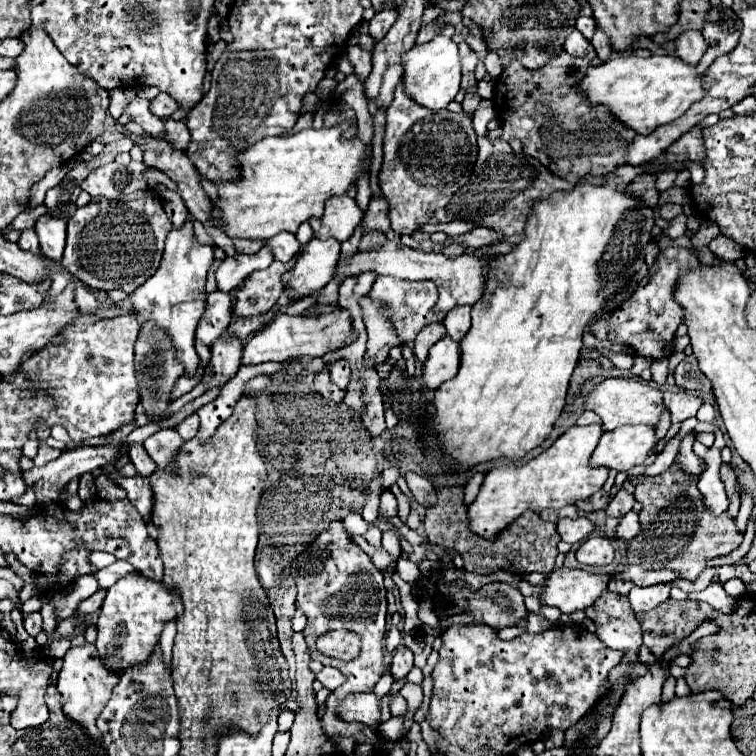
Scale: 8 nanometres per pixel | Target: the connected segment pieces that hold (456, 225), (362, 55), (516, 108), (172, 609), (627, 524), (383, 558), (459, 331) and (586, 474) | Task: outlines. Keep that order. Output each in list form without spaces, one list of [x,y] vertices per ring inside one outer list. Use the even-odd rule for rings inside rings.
[[[456,219],[450,223],[445,224],[439,223],[432,225],[431,223],[427,223],[426,225],[420,225],[417,231],[424,231],[430,234],[443,231],[448,236],[457,236],[471,231],[474,227],[476,227],[476,225],[473,223],[466,223],[466,221],[460,221],[460,219]]]
[[[356,45],[356,47],[348,47],[346,49],[346,55],[354,63],[354,73],[360,75],[360,81],[364,81],[368,77],[368,73],[370,73],[372,53],[366,51],[366,49],[362,49],[360,45]]]
[[[560,53],[552,57],[550,63],[546,63],[542,69],[530,71],[520,61],[512,61],[500,75],[498,85],[494,87],[494,107],[496,115],[502,123],[502,139],[520,139],[524,143],[524,153],[538,159],[544,167],[548,167],[552,173],[558,173],[566,181],[584,181],[586,175],[606,175],[620,167],[624,163],[626,145],[634,139],[634,131],[626,129],[622,123],[618,123],[610,111],[602,105],[590,107],[590,103],[584,99],[582,93],[578,93],[576,85],[586,75],[586,69],[590,65],[598,65],[598,59],[586,63],[584,59],[570,57],[568,53]]]
[[[132,573],[120,579],[108,589],[106,601],[98,617],[98,641],[96,649],[104,665],[112,673],[120,673],[130,665],[142,665],[154,653],[154,647],[168,621],[174,621],[182,613],[182,601],[176,593],[168,591],[164,583],[150,581],[142,573]]]
[[[630,511],[630,513],[626,513],[626,515],[620,519],[620,525],[618,525],[618,529],[616,529],[616,535],[618,535],[618,539],[622,539],[624,543],[630,543],[640,531],[642,531],[640,519],[638,519],[638,515],[636,515],[634,511]]]
[[[354,537],[354,543],[358,545],[358,547],[362,547],[366,554],[371,558],[373,564],[379,569],[383,570],[386,568],[396,569],[397,561],[394,561],[393,556],[391,556],[385,549],[382,547],[374,548],[370,547],[366,541],[364,541],[364,537]]]
[[[470,305],[454,307],[452,313],[448,313],[444,319],[444,327],[454,341],[460,341],[470,329]]]
[[[600,425],[588,427],[570,427],[564,435],[560,435],[550,449],[546,449],[536,459],[528,461],[522,467],[498,467],[484,477],[480,493],[476,501],[468,507],[468,527],[472,533],[484,539],[494,539],[498,533],[512,525],[518,515],[532,509],[540,513],[542,509],[562,509],[566,505],[574,505],[580,499],[592,497],[598,489],[602,489],[608,479],[608,469],[590,469],[588,461],[592,451],[598,445],[602,435]]]

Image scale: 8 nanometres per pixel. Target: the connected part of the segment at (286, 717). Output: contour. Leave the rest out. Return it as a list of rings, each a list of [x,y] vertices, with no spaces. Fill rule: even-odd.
[[[286,709],[278,716],[278,729],[277,732],[285,732],[290,730],[294,721],[294,712]]]

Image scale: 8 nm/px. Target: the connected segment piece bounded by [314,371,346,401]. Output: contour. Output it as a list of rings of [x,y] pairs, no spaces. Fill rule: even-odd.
[[[322,371],[322,373],[316,375],[316,379],[314,379],[314,389],[316,389],[316,393],[320,393],[322,397],[326,397],[326,399],[330,399],[330,401],[342,401],[344,395],[346,395],[344,389],[336,387],[336,385],[330,381],[330,377],[328,377],[326,371]]]

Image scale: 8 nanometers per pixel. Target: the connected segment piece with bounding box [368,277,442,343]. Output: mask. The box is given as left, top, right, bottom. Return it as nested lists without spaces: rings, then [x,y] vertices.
[[[376,277],[376,283],[372,285],[372,291],[368,293],[372,299],[384,301],[392,309],[392,319],[398,337],[402,337],[402,343],[414,341],[414,337],[420,333],[420,329],[432,321],[442,321],[438,313],[434,313],[434,305],[438,301],[438,289],[432,281],[402,281],[394,277]]]

